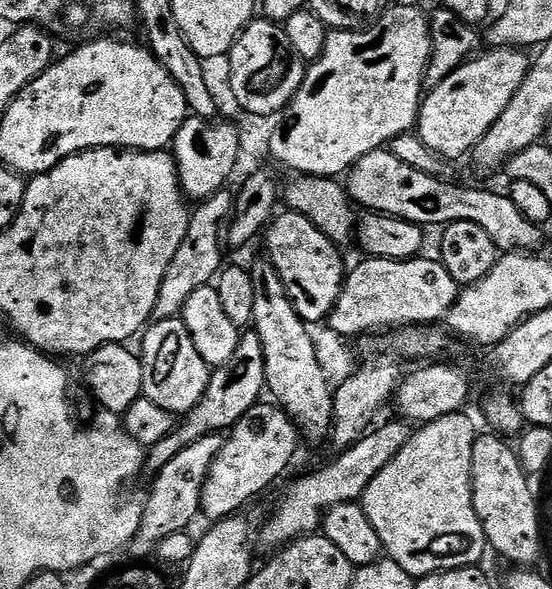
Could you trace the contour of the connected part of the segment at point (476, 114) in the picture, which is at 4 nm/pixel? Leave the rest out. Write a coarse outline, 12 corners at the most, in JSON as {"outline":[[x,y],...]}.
{"outline":[[518,47],[476,55],[419,105],[436,157],[474,153],[521,90]]}

